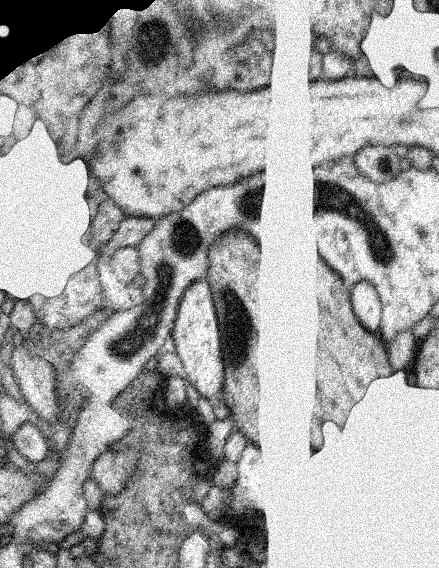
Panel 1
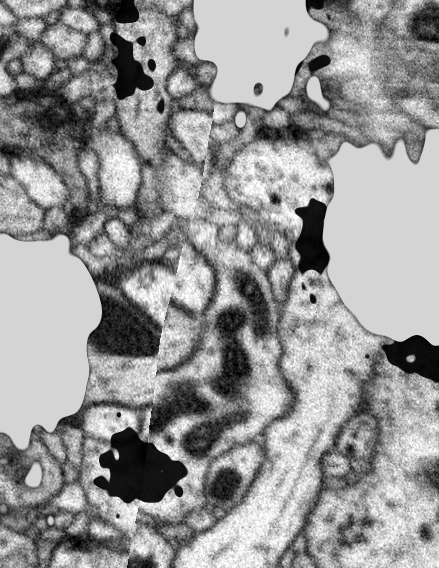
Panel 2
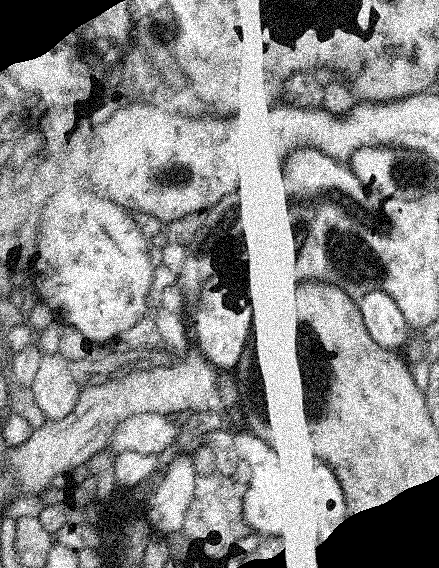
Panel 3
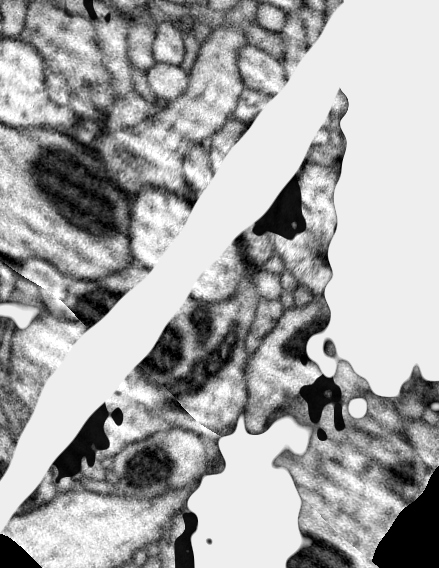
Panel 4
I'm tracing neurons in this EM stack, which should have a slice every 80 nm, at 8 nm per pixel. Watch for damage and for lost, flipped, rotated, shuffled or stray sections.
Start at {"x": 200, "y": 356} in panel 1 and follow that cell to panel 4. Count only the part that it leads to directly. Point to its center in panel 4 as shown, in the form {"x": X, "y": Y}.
{"x": 165, "y": 235}

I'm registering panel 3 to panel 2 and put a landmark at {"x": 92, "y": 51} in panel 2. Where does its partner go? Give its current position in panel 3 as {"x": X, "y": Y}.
{"x": 28, "y": 518}

